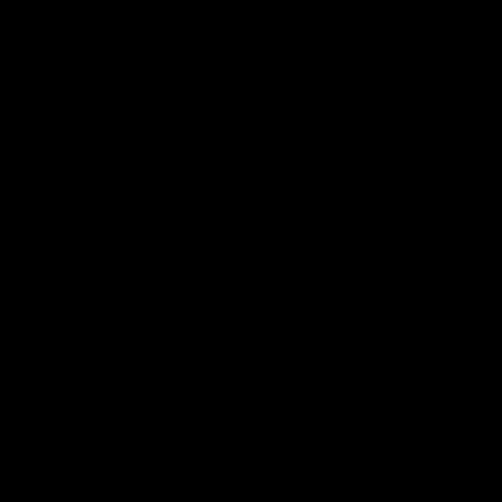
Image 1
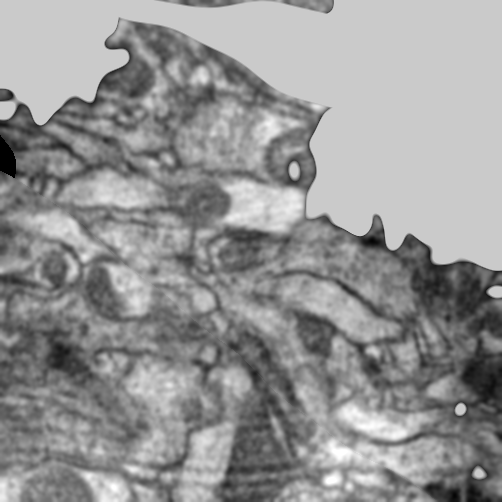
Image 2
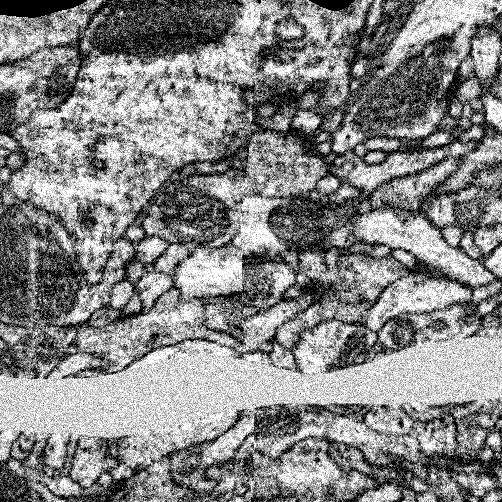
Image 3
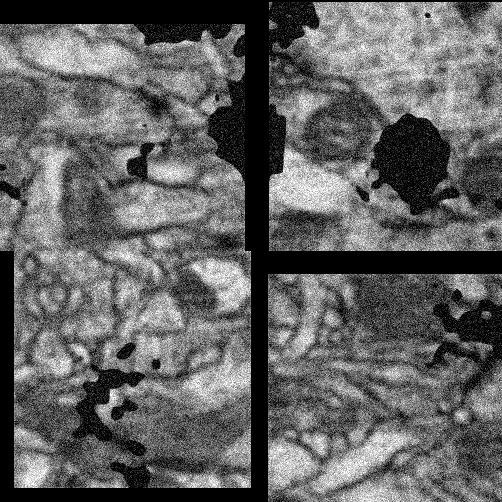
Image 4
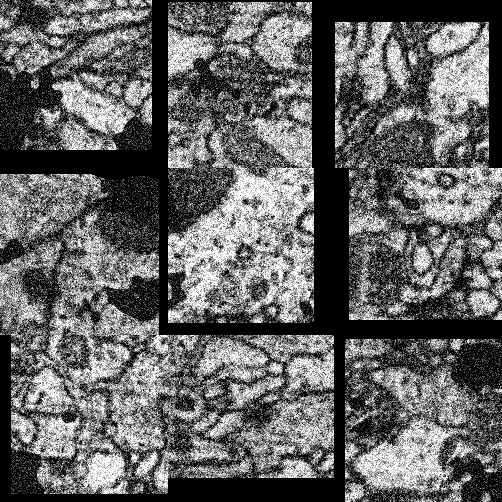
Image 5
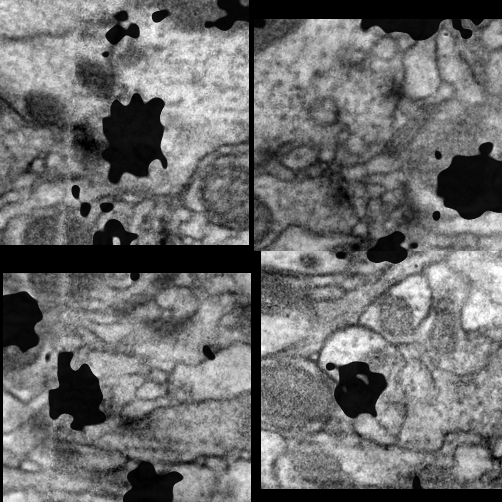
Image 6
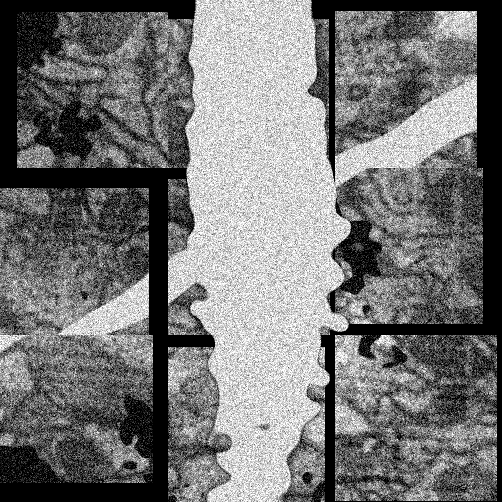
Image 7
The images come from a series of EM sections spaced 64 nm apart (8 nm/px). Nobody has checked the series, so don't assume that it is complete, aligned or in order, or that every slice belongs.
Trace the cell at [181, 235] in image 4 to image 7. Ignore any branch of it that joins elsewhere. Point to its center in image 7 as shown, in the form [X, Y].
[376, 485]

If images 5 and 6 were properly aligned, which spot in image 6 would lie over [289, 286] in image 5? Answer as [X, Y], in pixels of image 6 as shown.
[361, 112]

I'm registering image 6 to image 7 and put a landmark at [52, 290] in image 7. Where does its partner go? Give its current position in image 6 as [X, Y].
[456, 395]

